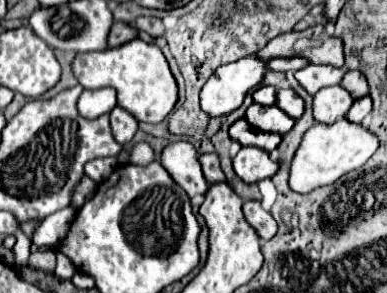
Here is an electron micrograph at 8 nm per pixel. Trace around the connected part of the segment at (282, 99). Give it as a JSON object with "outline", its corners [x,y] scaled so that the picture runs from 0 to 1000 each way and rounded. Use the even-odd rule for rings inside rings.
{"outline":[[[757,304],[716,311],[716,365],[757,406],[773,406],[788,386],[788,345]]]}

